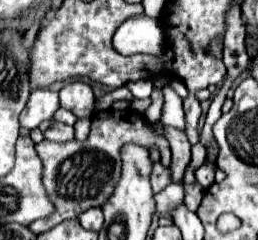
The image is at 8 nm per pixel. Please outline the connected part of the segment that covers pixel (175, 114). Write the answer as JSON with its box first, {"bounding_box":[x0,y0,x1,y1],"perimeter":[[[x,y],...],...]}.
{"bounding_box":[161,85,187,131],"perimeter":[[[167,85],[163,87],[163,95],[165,95],[165,103],[163,103],[163,113],[161,113],[161,123],[177,131],[185,131],[187,123],[185,123],[185,113],[183,113],[183,101]]]}

